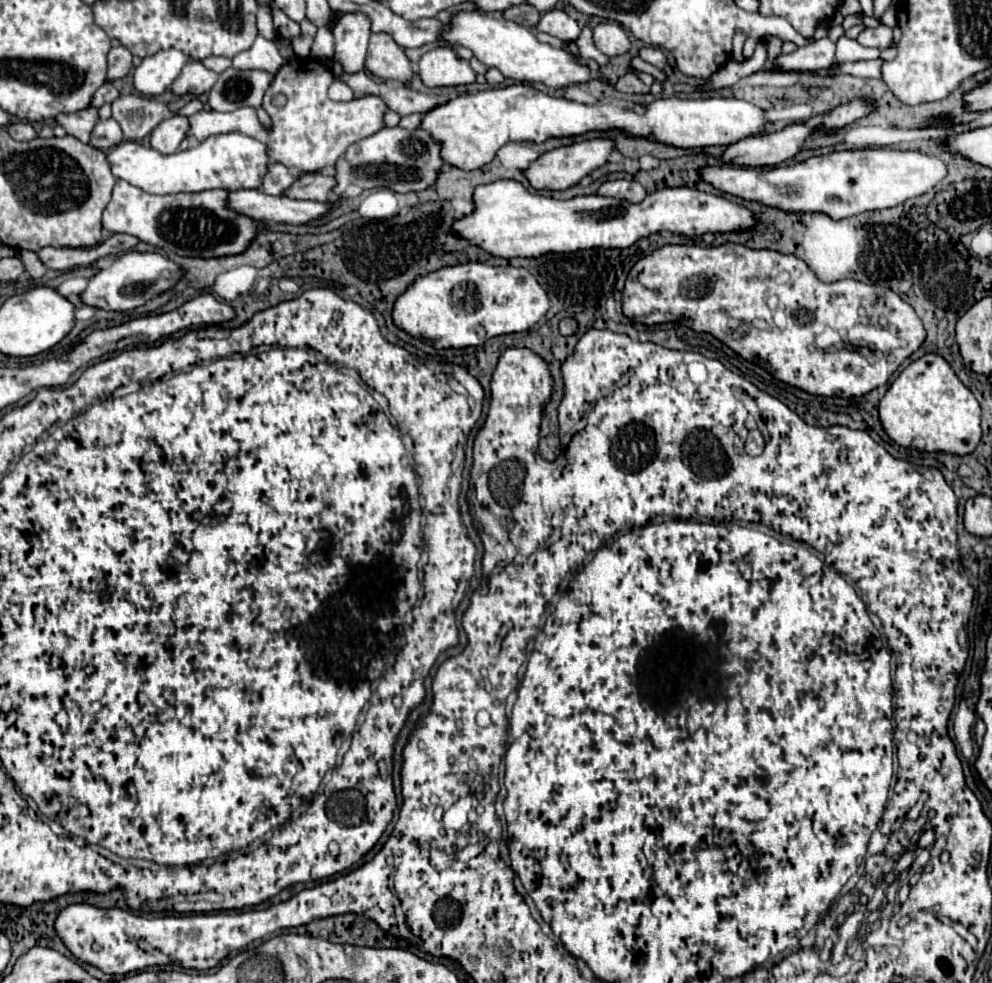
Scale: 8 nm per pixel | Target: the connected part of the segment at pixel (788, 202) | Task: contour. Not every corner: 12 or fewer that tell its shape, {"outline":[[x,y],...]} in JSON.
{"outline":[[918,150],[832,152],[758,170],[704,166],[732,196],[842,220],[932,190]]}

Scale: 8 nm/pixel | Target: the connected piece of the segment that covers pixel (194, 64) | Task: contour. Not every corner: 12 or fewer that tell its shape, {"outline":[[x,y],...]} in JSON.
{"outline":[[192,60],[170,90],[200,96],[216,80],[216,72]]}

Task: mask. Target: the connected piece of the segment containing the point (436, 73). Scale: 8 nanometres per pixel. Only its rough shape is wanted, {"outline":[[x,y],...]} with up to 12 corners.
{"outline":[[452,46],[428,50],[418,76],[428,88],[472,84],[468,60]]}

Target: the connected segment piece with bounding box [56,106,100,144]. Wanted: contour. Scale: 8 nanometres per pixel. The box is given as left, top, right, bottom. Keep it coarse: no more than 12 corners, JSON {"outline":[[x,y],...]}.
{"outline":[[98,108],[58,114],[56,122],[88,144],[98,122]]}

